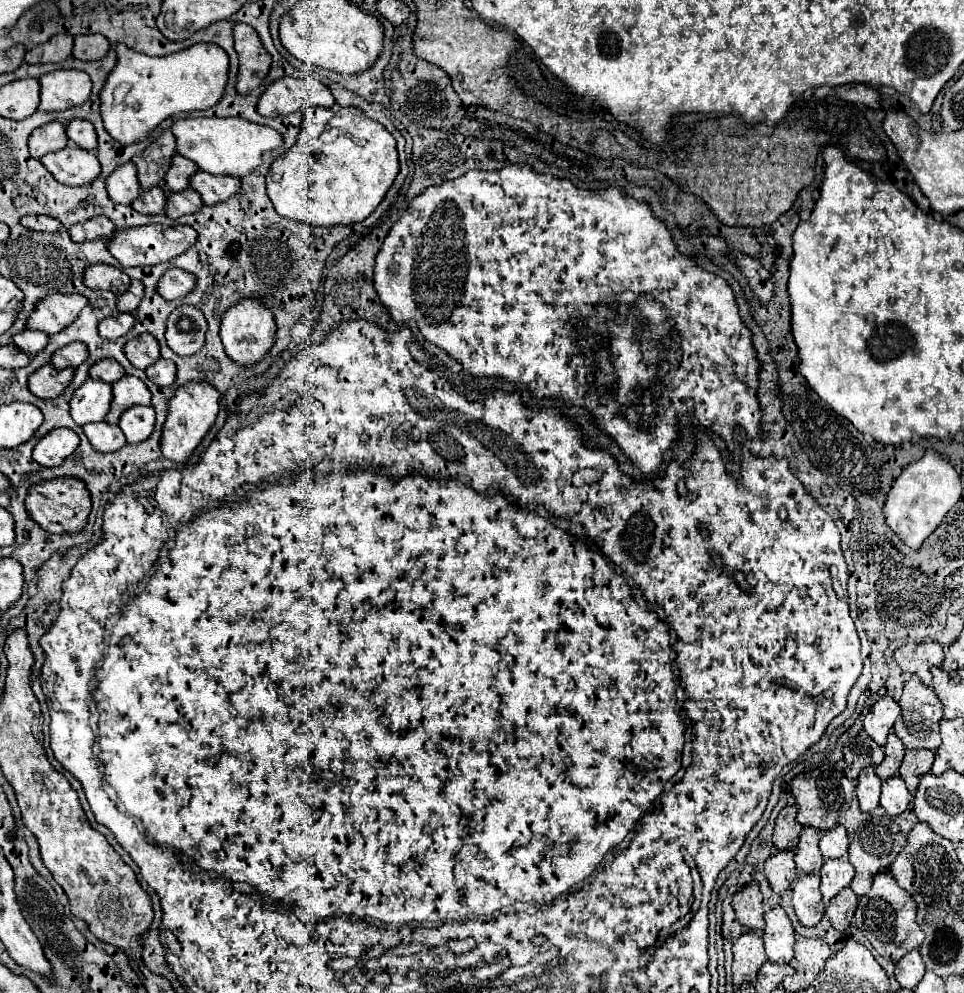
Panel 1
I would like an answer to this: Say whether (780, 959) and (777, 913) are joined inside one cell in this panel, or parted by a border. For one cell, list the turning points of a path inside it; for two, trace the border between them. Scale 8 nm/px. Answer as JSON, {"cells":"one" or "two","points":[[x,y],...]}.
{"cells":"one","points":[[785,936]]}

